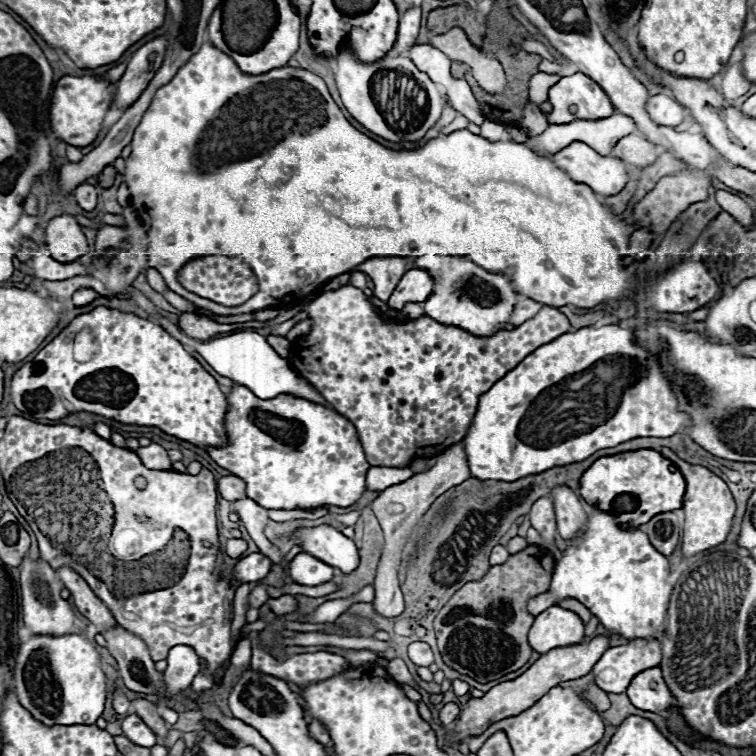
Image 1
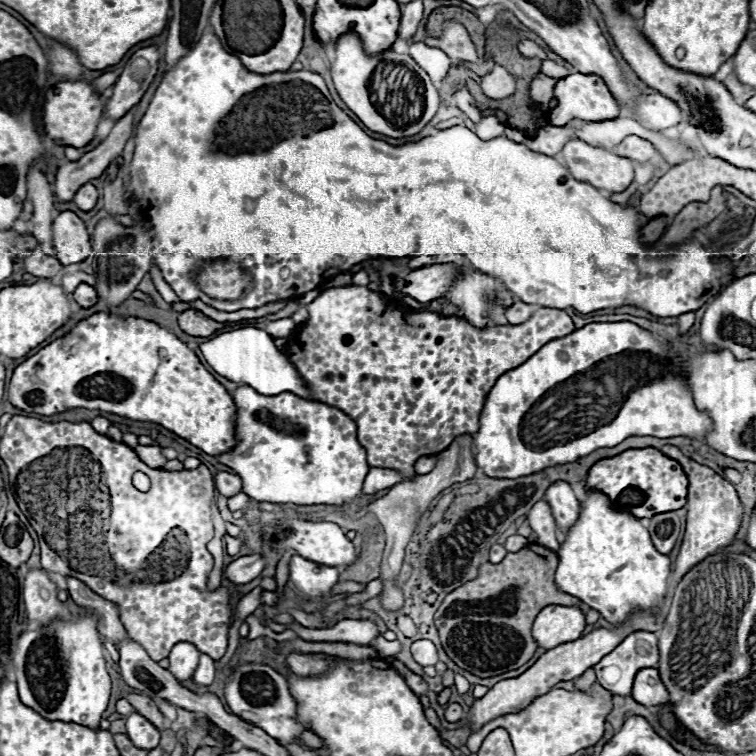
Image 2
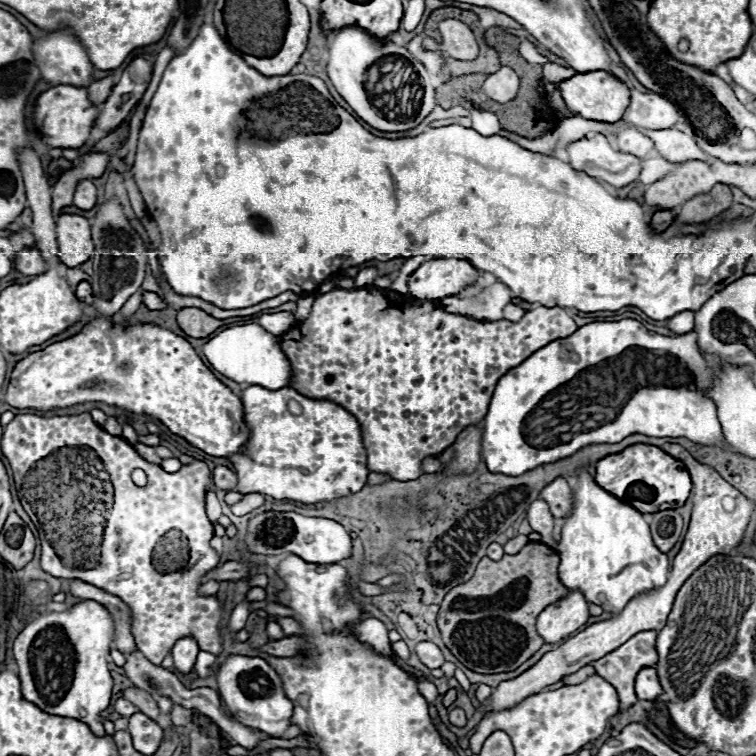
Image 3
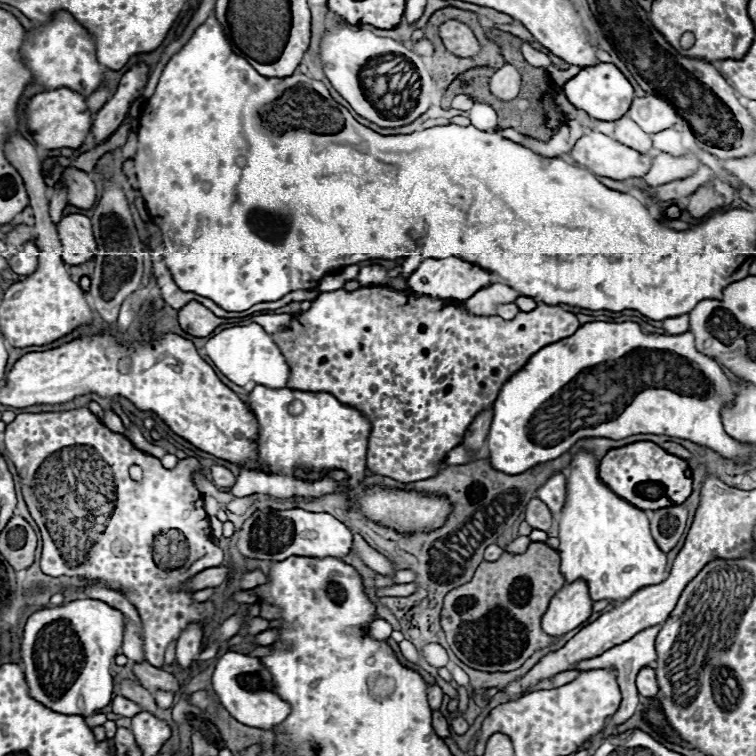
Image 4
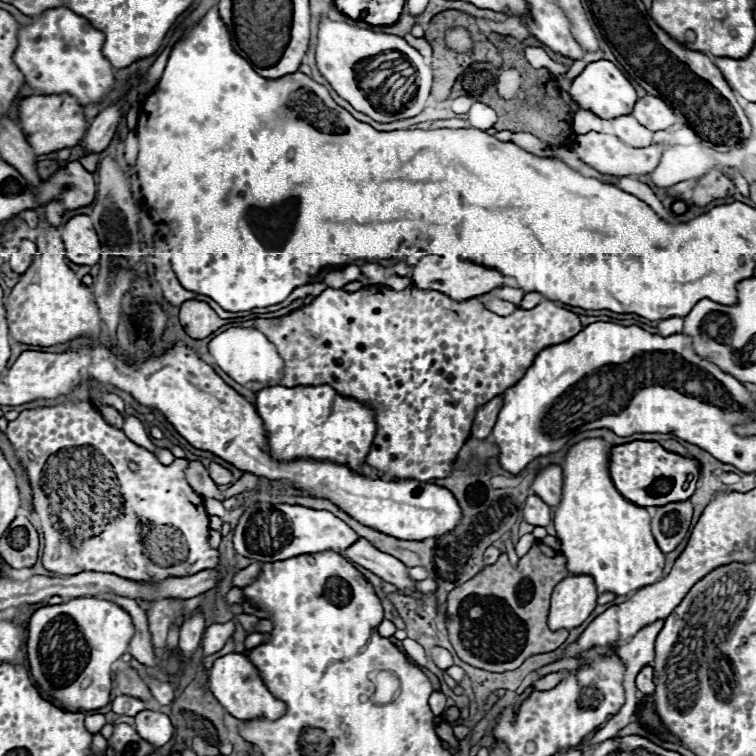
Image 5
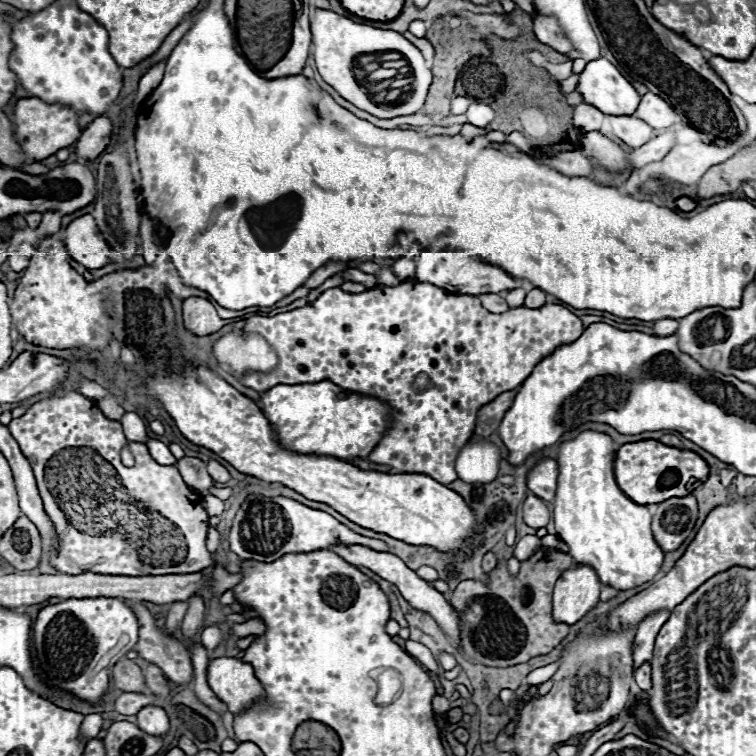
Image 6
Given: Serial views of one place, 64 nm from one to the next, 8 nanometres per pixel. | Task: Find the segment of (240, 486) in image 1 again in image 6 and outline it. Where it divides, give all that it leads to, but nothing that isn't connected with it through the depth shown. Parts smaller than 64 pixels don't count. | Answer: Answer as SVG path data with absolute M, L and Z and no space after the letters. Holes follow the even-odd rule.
M208 460L206 468L208 468L210 476L212 476L216 482L228 482L228 480L230 480L228 470L226 470L226 468L224 468L220 462L216 462L216 460Z

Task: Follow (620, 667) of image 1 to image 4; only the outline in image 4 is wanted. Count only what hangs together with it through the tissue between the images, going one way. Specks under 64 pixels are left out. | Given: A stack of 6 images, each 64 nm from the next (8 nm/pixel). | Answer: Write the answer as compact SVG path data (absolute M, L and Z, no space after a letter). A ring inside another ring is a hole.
M660 626L646 628L644 632L638 632L632 640L628 640L628 642L624 642L624 644L618 644L618 646L612 646L608 652L600 654L600 656L596 656L596 658L590 658L590 660L582 660L582 662L578 662L578 664L574 666L576 670L614 668L614 670L618 672L618 686L620 686L620 692L622 692L622 704L620 704L618 712L610 718L610 722L606 724L606 728L600 732L602 736L610 736L612 730L616 730L616 726L620 726L620 724L624 724L628 718L632 718L632 714L634 714L634 710L636 710L636 706L638 706L638 698L640 698L640 694L638 694L638 690L636 690L636 686L634 686L634 680L636 680L638 672L640 672L644 666L650 666L650 664L654 664L654 660L656 660L654 640L656 640L658 632L660 632Z

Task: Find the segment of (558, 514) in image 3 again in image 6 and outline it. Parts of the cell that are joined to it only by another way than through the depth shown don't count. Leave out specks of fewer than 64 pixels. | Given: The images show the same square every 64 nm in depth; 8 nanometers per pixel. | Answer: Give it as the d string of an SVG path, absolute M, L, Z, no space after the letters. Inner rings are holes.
M544 458L534 464L528 472L528 488L542 500L552 500L556 492L556 478L558 478L558 464L552 458Z

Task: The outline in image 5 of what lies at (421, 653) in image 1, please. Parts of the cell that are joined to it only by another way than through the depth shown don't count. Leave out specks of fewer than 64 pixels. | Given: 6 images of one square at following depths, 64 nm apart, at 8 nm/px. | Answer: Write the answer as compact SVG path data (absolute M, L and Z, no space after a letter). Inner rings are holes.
M432 648L430 650L430 656L432 656L432 660L436 662L436 666L438 668L442 668L442 670L448 670L454 662L452 662L452 654L448 652L448 650L444 650L444 648Z

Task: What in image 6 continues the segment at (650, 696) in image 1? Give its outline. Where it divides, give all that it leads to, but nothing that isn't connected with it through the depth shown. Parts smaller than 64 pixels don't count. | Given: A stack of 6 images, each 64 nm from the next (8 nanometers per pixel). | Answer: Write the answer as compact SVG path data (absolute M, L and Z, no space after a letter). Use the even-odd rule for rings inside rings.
M644 662L642 666L638 666L634 670L634 678L636 678L636 682L642 690L648 690L652 686L652 682L650 682L650 662Z

